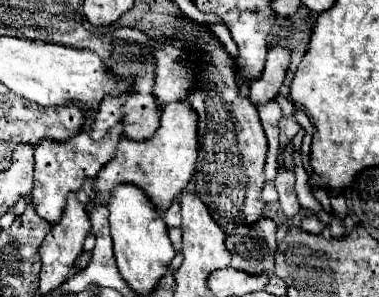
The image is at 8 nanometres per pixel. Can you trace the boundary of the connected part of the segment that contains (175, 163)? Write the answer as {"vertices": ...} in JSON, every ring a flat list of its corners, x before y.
{"vertices":[[188,101,168,103,162,111,162,123,154,137,144,141,134,141,122,137,118,143,116,155,106,163,106,167,98,173,98,195,102,195,102,203,108,203,110,191,116,183,136,183,142,187,152,203,166,211,172,199,180,197,184,187,190,183,198,159,198,115,188,105]]}

